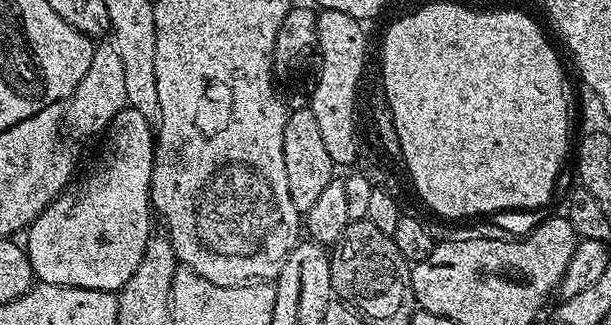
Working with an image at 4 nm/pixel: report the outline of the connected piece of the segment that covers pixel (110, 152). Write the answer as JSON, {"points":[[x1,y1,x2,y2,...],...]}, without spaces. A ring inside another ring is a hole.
{"points":[[126,105,103,131,104,138,101,163,82,182,74,181,62,190,61,195,27,227,23,245,37,282,120,292,123,284,131,280,135,268,139,268,139,260,143,260,143,248,147,248,151,236,149,185,153,179,155,130,143,112,135,112,135,108]]}

